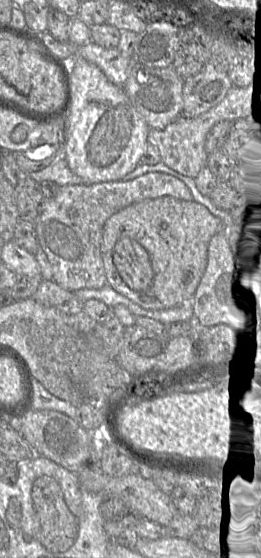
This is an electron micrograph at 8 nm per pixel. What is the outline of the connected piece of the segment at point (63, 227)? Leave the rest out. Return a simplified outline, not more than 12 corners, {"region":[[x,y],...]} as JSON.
{"region":[[159,172],[65,185],[33,225],[53,281],[107,285],[106,221],[162,196],[193,200]]}

